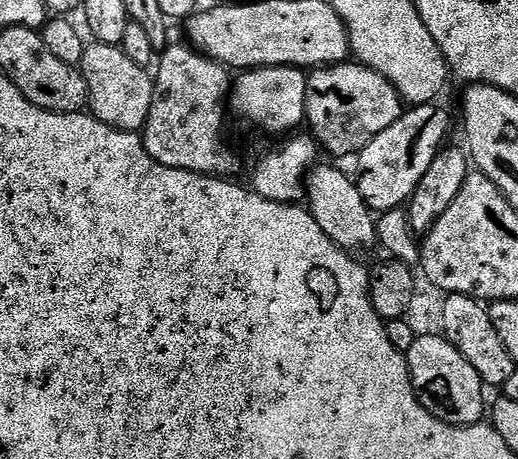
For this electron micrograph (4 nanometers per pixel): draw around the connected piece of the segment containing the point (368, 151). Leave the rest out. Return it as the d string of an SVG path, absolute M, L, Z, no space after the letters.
M434 103L416 105L399 117L399 120L382 131L359 154L361 176L357 178L362 196L372 211L384 214L404 207L417 186L423 183L425 174L438 156L451 122L448 112Z

